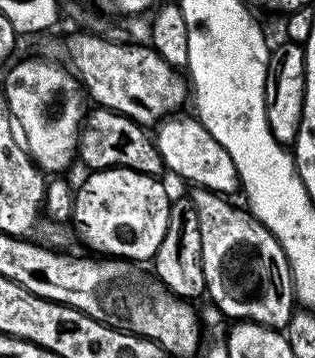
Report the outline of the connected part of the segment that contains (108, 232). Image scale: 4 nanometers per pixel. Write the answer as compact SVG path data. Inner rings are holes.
M98 168L76 189L73 219L77 232L94 248L94 253L130 262L152 261L167 234L171 195L158 177L130 168Z

